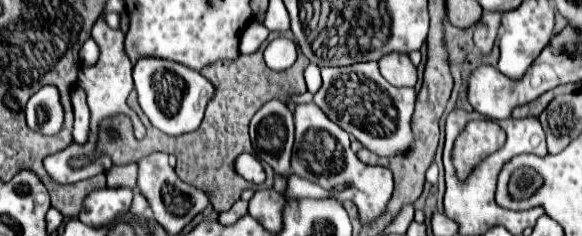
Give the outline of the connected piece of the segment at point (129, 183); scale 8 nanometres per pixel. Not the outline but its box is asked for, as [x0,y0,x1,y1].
[107,163,139,189]

